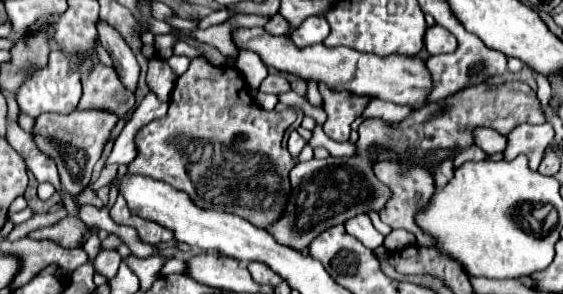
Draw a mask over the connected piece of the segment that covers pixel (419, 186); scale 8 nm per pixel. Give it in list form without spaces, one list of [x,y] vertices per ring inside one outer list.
[[[377,162],[377,164],[375,164],[375,174],[377,174],[377,178],[381,178],[381,182],[385,182],[385,184],[393,190],[393,198],[389,200],[389,206],[385,206],[383,214],[379,214],[381,220],[383,220],[385,224],[389,224],[391,228],[405,228],[405,230],[413,232],[419,246],[433,246],[433,244],[435,244],[433,238],[429,238],[429,234],[425,234],[425,232],[417,226],[417,222],[415,222],[417,212],[421,212],[423,206],[429,204],[429,198],[431,198],[433,192],[435,192],[431,174],[425,172],[425,168],[411,168],[411,170],[403,172],[399,164],[391,164],[391,162]]]

